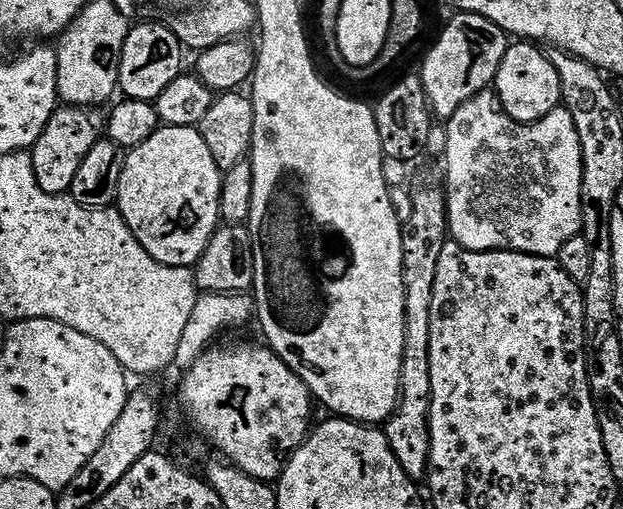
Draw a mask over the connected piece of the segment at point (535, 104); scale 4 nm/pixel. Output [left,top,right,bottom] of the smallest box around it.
[495,44,561,125]

